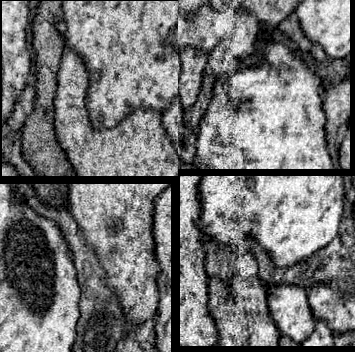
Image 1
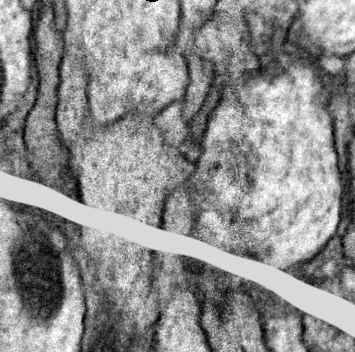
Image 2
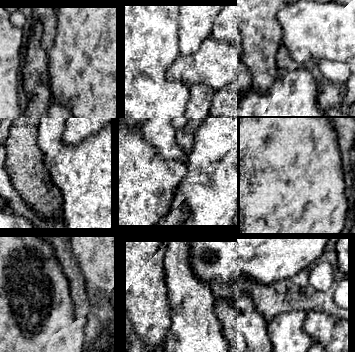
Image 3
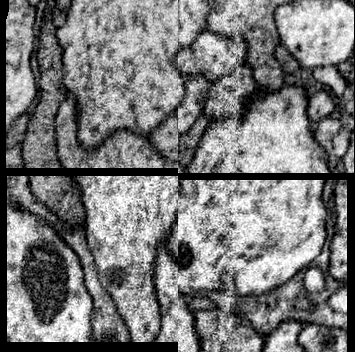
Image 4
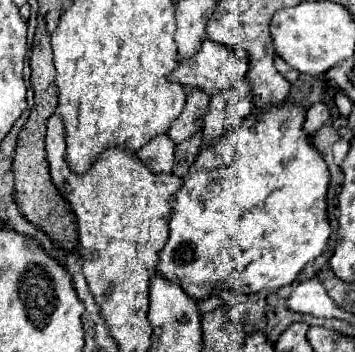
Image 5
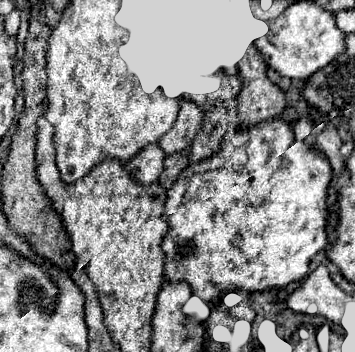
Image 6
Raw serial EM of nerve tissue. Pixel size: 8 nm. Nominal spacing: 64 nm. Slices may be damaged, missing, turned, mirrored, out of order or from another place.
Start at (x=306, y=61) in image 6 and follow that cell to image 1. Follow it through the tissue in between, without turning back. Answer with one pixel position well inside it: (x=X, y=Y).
(x=340, y=20)

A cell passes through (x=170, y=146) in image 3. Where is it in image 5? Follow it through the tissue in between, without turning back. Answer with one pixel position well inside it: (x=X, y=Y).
(x=160, y=154)

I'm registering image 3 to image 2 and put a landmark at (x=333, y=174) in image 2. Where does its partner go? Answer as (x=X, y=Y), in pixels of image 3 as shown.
(x=339, y=175)

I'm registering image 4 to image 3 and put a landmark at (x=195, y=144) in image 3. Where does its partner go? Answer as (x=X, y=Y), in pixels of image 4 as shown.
(x=199, y=144)

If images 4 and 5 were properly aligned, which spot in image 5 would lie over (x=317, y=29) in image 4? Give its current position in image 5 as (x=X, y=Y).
(x=319, y=33)

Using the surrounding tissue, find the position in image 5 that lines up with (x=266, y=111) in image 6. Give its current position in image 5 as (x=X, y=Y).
(x=273, y=107)

